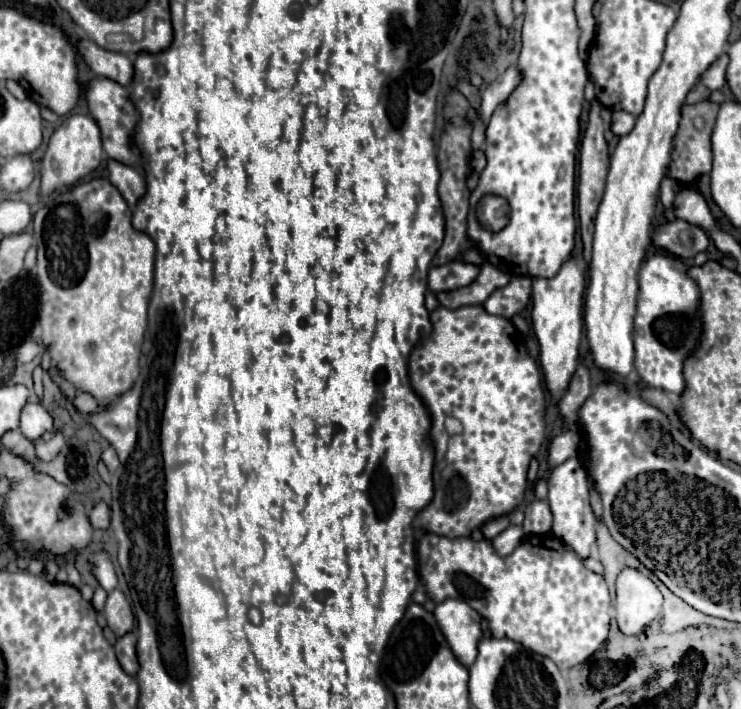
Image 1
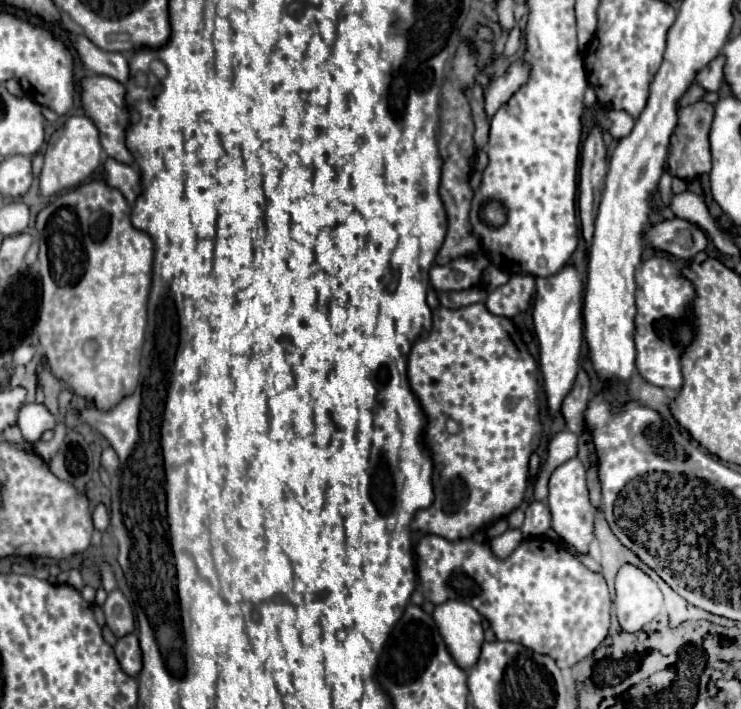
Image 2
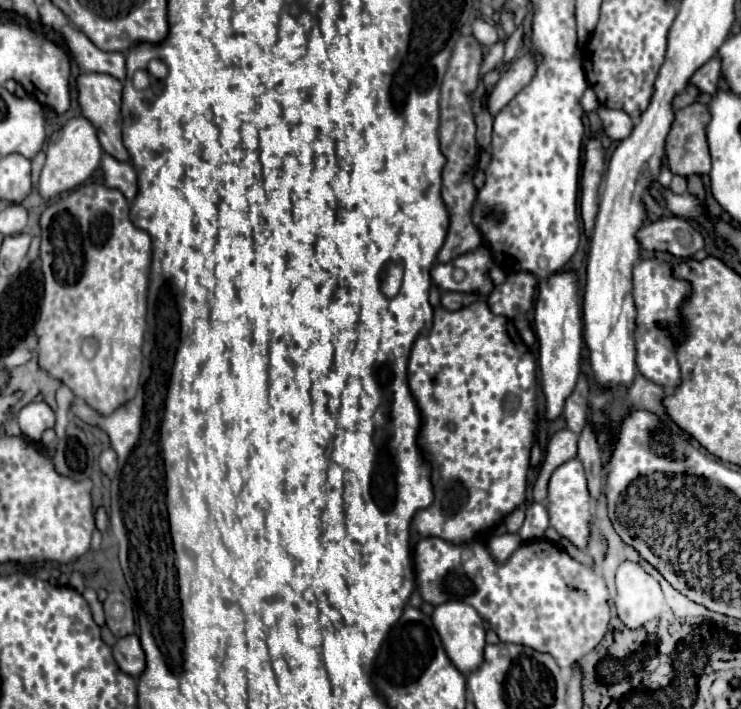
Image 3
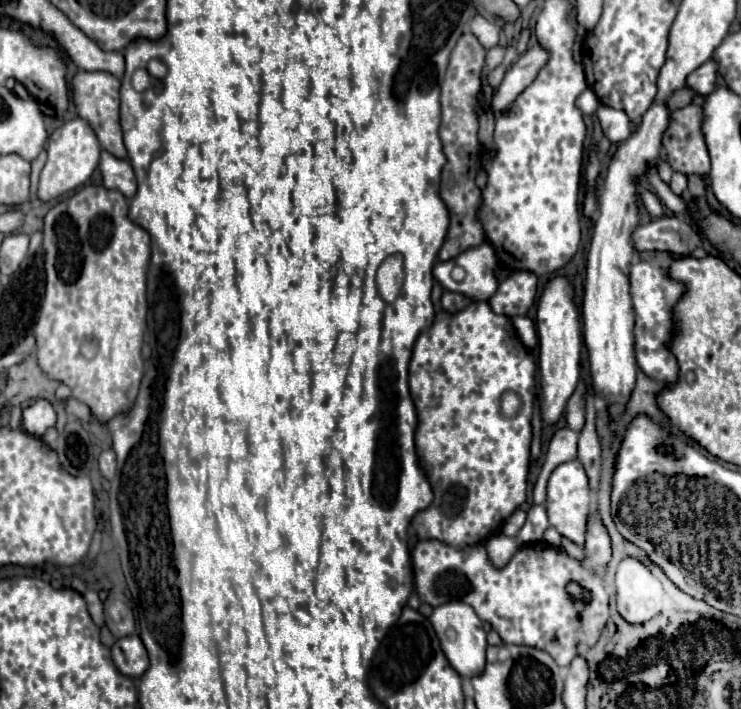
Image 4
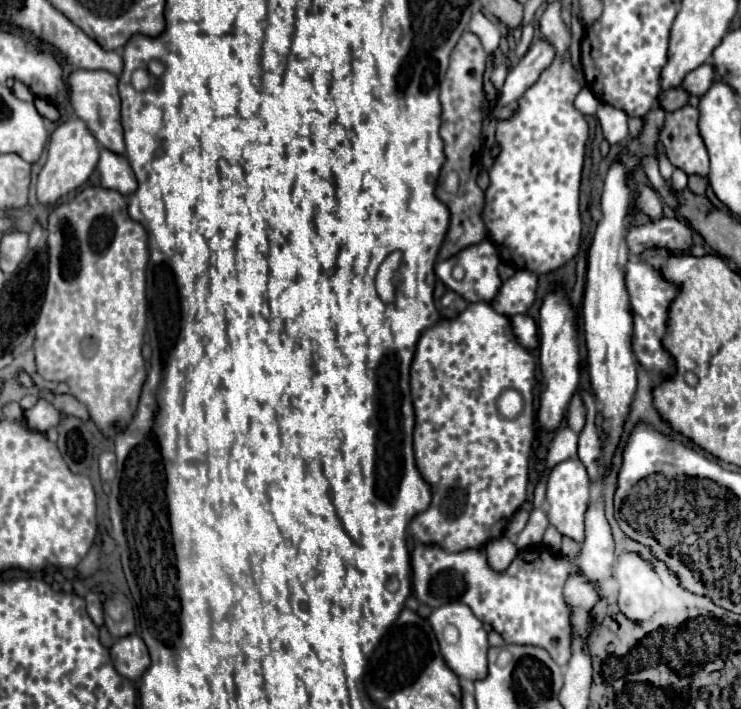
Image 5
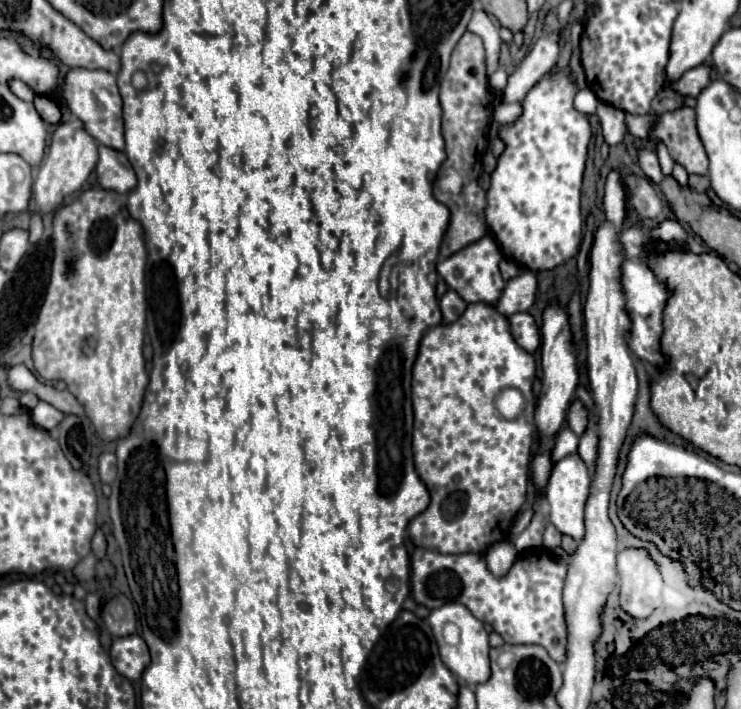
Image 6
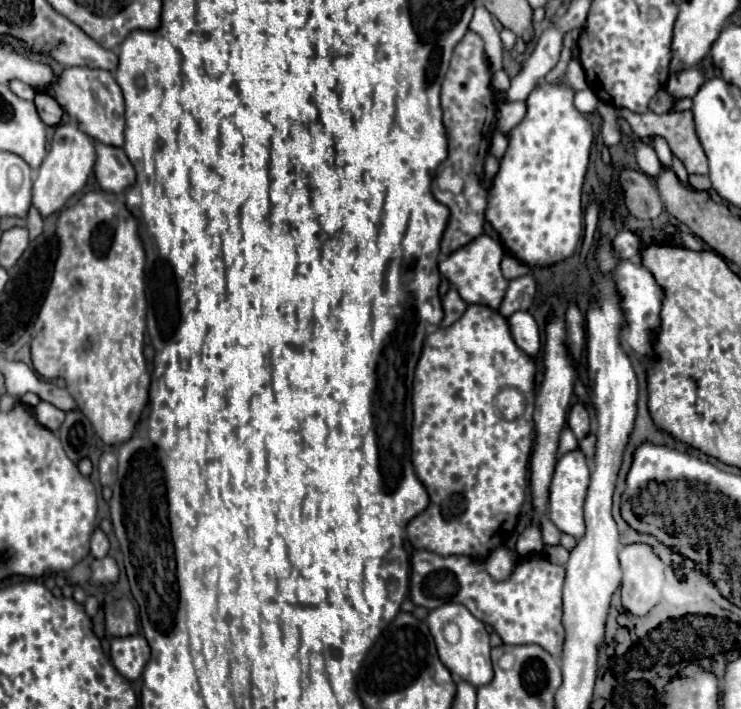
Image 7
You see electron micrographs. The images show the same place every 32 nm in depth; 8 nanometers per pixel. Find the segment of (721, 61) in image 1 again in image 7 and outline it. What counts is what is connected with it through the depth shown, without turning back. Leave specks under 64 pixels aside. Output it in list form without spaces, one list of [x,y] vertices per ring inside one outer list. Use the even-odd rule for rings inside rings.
[[[690,68],[690,70],[682,70],[680,74],[674,74],[668,78],[666,90],[674,96],[674,98],[686,98],[686,96],[694,96],[700,90],[700,84],[704,84],[706,80],[706,72],[700,68]]]

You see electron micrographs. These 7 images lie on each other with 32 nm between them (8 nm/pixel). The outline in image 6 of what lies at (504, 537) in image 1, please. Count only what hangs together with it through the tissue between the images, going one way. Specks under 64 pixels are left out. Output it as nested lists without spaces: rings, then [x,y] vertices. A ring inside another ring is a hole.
[[[508,540],[496,542],[486,550],[486,564],[494,576],[504,576],[516,558],[518,558],[518,552],[514,544]]]

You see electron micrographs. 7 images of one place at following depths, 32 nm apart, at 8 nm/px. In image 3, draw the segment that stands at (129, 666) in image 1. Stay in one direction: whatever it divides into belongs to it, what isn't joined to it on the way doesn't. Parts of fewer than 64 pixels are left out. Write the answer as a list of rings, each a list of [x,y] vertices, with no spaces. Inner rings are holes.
[[[136,634],[118,638],[118,642],[114,644],[114,658],[120,666],[120,670],[128,676],[138,678],[140,672],[144,670],[144,650],[140,646],[140,640]]]

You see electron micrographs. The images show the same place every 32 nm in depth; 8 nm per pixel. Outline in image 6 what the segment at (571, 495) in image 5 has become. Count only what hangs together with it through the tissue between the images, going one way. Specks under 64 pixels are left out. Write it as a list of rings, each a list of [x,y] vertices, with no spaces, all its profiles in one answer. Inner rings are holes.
[[[572,454],[554,464],[546,484],[546,500],[550,504],[550,514],[548,514],[550,524],[554,524],[562,534],[572,536],[576,542],[584,538],[584,504],[588,500],[590,482],[592,478],[588,474],[586,464],[580,460],[578,454]]]

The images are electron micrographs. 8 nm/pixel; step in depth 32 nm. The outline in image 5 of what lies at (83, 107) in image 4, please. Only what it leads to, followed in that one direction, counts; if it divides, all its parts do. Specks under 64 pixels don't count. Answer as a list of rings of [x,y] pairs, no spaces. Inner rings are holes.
[[[74,70],[70,74],[70,102],[78,118],[82,118],[90,132],[96,136],[100,146],[114,154],[124,154],[124,138],[120,124],[120,96],[118,96],[118,78],[104,70]]]

